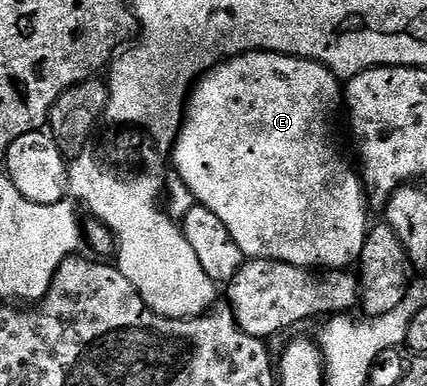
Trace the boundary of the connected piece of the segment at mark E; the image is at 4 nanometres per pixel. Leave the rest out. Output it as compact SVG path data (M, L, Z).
M252 50L248 54L239 54L236 58L223 61L209 74L198 79L191 89L186 103L186 112L182 119L182 130L174 143L172 159L177 177L188 184L195 203L218 217L228 230L232 240L236 240L243 259L259 258L287 262L293 266L307 268L325 268L326 270L345 270L353 267L362 255L368 233L366 210L368 195L363 187L359 171L346 163L342 150L334 146L334 117L340 110L340 99L344 94L343 83L327 66L314 62L311 58L293 58L291 54L272 54L268 50Z

